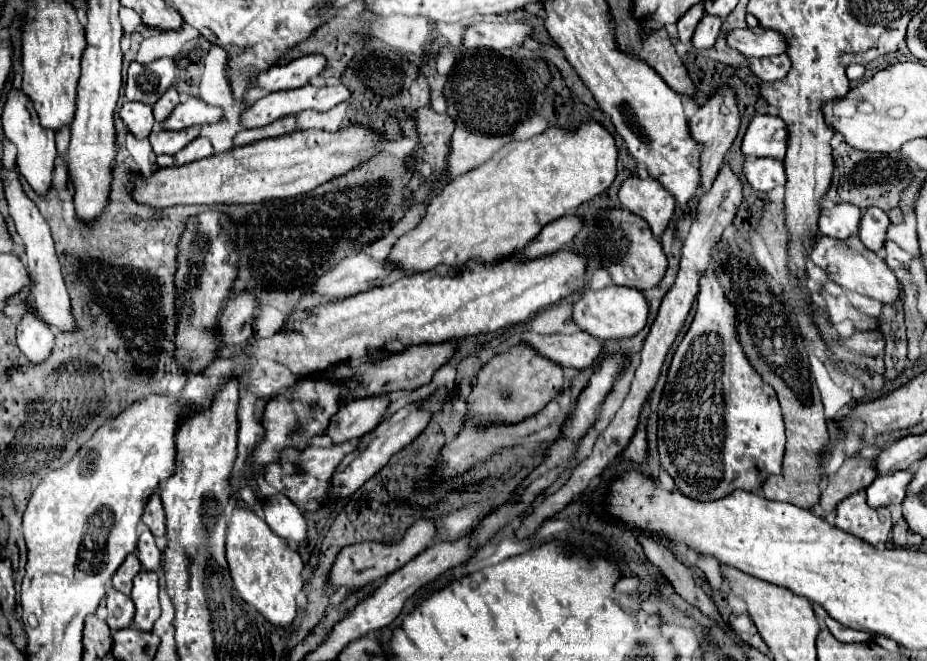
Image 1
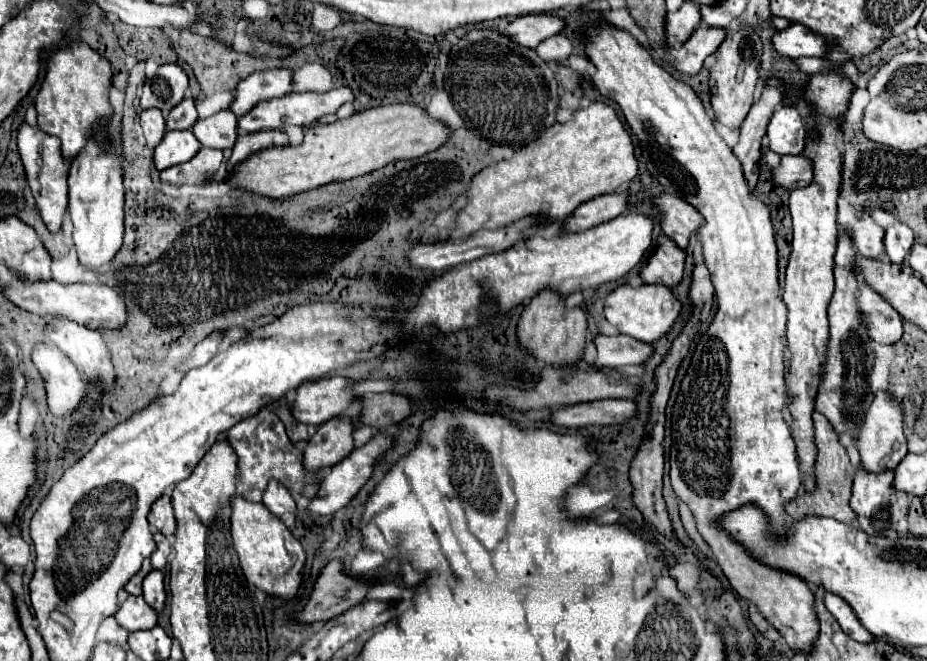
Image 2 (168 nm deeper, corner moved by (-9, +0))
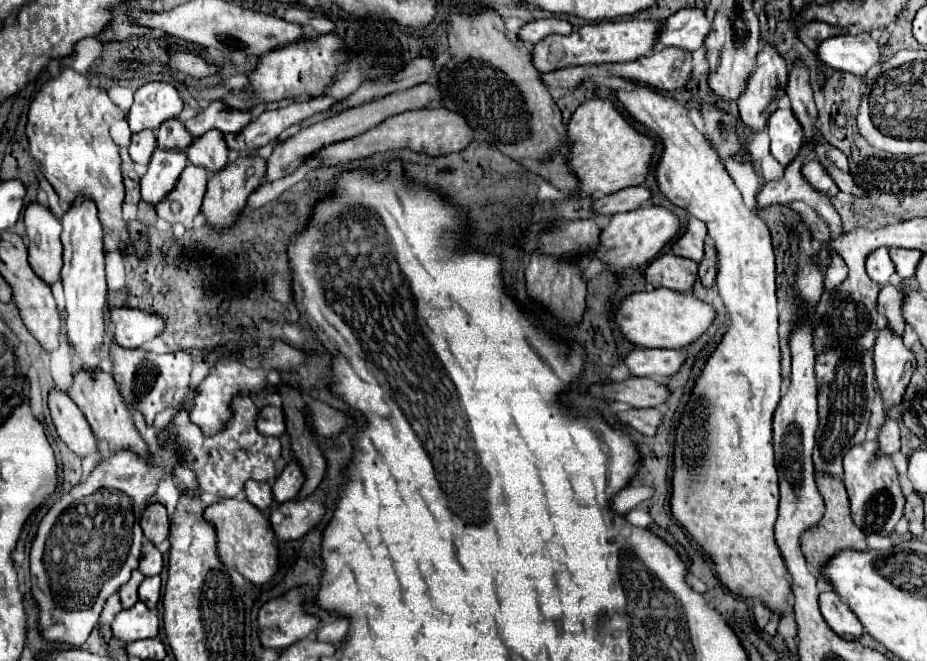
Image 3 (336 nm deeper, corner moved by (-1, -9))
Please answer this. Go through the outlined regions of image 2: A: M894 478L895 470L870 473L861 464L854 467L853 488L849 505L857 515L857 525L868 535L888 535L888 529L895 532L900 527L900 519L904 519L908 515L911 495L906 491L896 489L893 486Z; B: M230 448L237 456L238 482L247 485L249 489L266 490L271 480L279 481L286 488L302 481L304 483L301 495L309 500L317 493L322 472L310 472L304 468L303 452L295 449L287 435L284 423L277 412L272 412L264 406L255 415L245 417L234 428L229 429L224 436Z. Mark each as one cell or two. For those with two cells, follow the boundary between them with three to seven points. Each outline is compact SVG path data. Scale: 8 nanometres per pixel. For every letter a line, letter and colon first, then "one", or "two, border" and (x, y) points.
A: one
B: one

